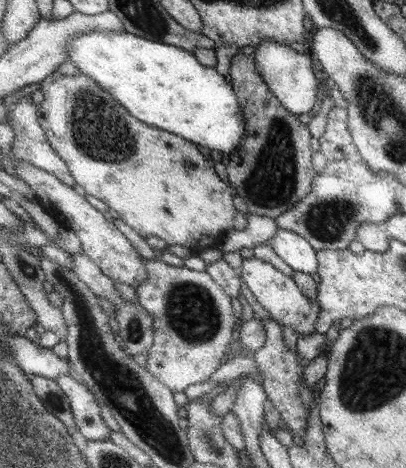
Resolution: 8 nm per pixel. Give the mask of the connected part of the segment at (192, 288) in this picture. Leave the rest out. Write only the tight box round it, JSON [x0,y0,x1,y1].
[135,257,235,393]

